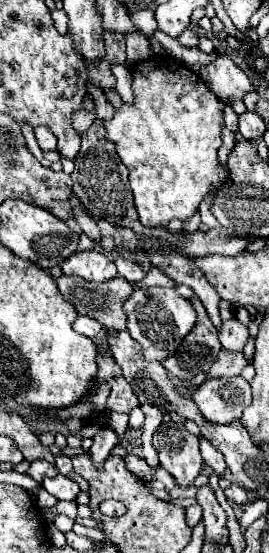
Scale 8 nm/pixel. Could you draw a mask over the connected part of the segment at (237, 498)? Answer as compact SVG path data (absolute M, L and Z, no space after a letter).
M230 486L230 488L226 488L224 490L226 492L226 498L228 498L228 502L232 502L232 504L238 504L238 506L242 506L242 504L246 504L248 502L248 498L246 498L246 490L244 488L240 488L240 486Z

